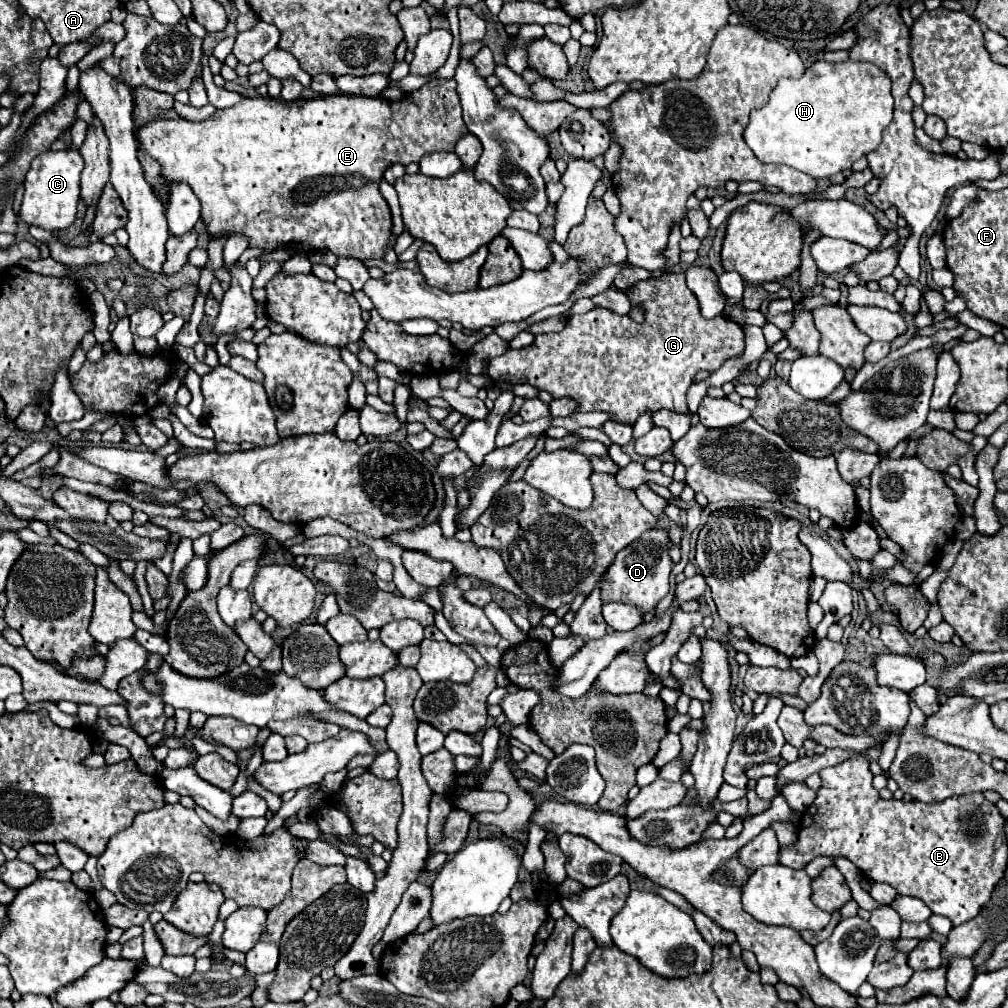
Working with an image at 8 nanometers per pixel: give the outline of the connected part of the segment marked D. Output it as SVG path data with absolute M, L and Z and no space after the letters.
M649 529L647 533L643 533L643 537L639 537L639 541L633 541L631 545L627 545L627 549L621 549L605 573L605 581L601 583L601 599L627 601L637 605L643 613L649 613L669 593L669 575L673 569L673 561L669 557L669 545L671 545L671 539L665 529Z

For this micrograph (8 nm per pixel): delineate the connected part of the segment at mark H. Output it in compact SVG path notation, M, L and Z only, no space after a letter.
M817 61L797 79L779 79L777 87L769 95L769 103L751 111L751 121L743 133L745 143L763 163L785 163L815 179L825 179L843 169L849 169L857 159L879 147L883 129L893 119L893 95L891 79L877 65L867 61L843 61L829 63Z

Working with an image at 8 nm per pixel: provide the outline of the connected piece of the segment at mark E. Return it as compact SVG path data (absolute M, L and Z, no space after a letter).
M433 79L425 87L405 93L397 101L387 101L383 97L359 97L359 95L321 95L313 99L297 99L297 101L281 101L281 99L269 99L269 97L253 97L245 99L229 109L217 111L213 117L201 123L191 123L185 119L157 119L151 121L147 127L139 129L137 141L139 145L161 163L161 175L169 183L177 181L187 181L193 193L199 197L201 207L203 207L203 223L207 231L217 237L221 233L247 233L249 235L249 245L251 247L261 247L261 249L275 249L281 243L307 243L311 249L329 249L335 255L341 257L355 257L355 259L381 259L385 253L385 247L389 241L395 237L391 235L391 211L387 201L383 199L379 191L379 183L383 179L383 173L387 167L401 163L413 163L419 161L423 155L433 153L433 151L453 151L457 139L465 137L469 131L463 123L461 117L461 105L459 97L455 91L455 79Z

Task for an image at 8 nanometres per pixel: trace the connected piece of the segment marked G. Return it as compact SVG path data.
M679 271L679 273L665 273L663 277L659 279L647 279L647 281L639 281L631 291L627 291L627 297L639 305L643 311L645 311L645 321L643 323L635 323L629 315L617 315L617 313L611 313L609 309L603 309L603 307L595 307L593 311L585 313L585 315L571 315L565 323L565 329L559 331L559 333L547 333L547 335L537 335L535 337L535 343L529 345L529 347L523 347L523 349L507 349L507 353L499 355L499 357L493 357L489 361L489 367L487 367L487 375L493 379L493 381L507 381L507 383L529 383L529 385L535 385L539 387L541 391L549 391L555 399L559 397L573 397L575 401L579 401L579 409L577 411L607 411L615 417L615 421L621 421L621 423L629 423L633 425L637 421L639 415L643 415L645 411L659 411L659 409L671 409L675 413L687 413L687 401L685 401L685 393L689 389L689 385L693 383L695 379L695 373L697 371L717 371L723 361L727 361L729 357L735 357L739 353L743 353L743 329L739 323L731 321L727 315L715 315L713 319L705 319L699 311L699 303L697 303L697 297L691 293L691 289L687 287L685 283L685 273Z

